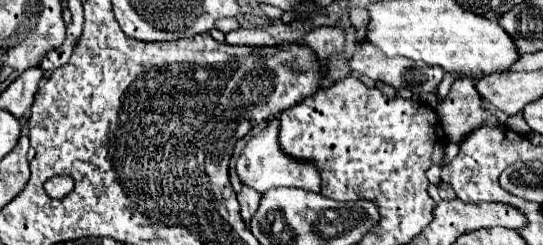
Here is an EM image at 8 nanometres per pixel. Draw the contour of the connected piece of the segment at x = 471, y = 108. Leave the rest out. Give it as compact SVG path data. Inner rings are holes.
M466 76L454 82L436 112L448 140L454 144L478 126L502 126L490 110L482 108L482 98L478 98L478 90L474 90L474 78Z

